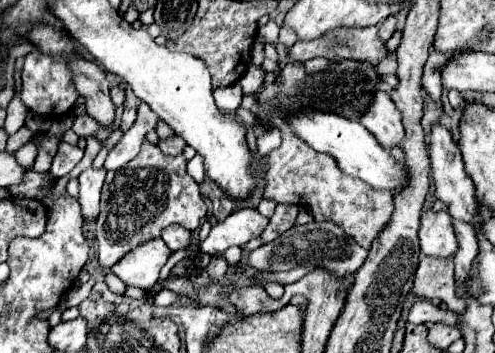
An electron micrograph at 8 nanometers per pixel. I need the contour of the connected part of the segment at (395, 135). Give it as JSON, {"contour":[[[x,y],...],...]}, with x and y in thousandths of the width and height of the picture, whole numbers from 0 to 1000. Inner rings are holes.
{"contour":[[[764,252],[756,292],[727,331],[727,348],[764,394],[772,416],[800,416],[816,394],[816,360],[808,343],[808,314],[776,252]]]}

